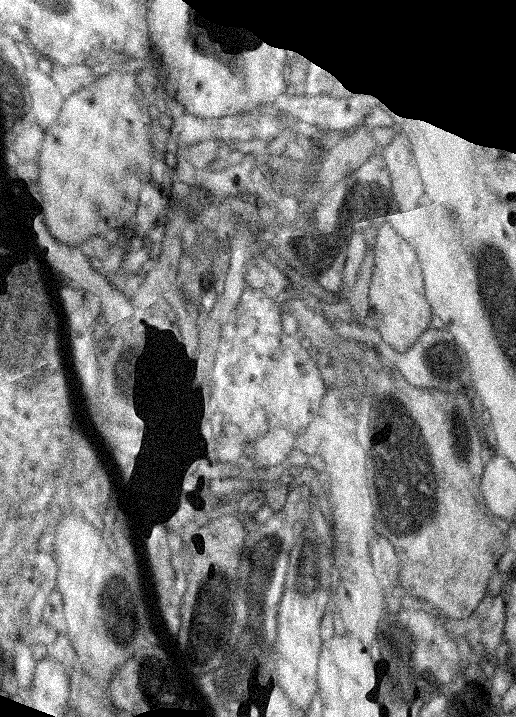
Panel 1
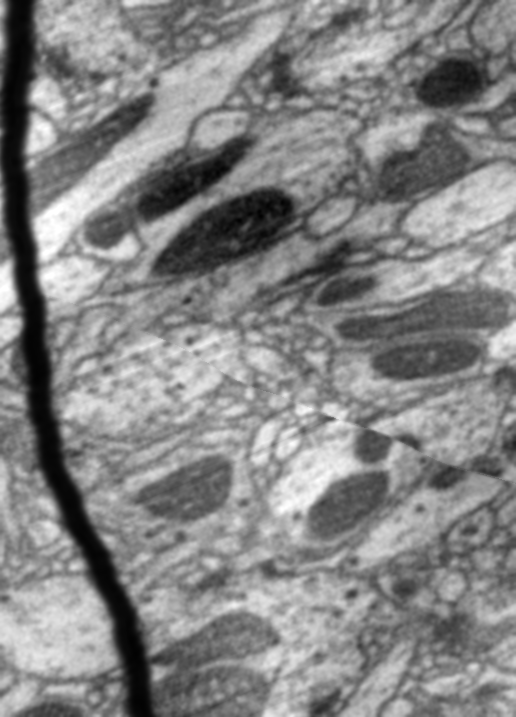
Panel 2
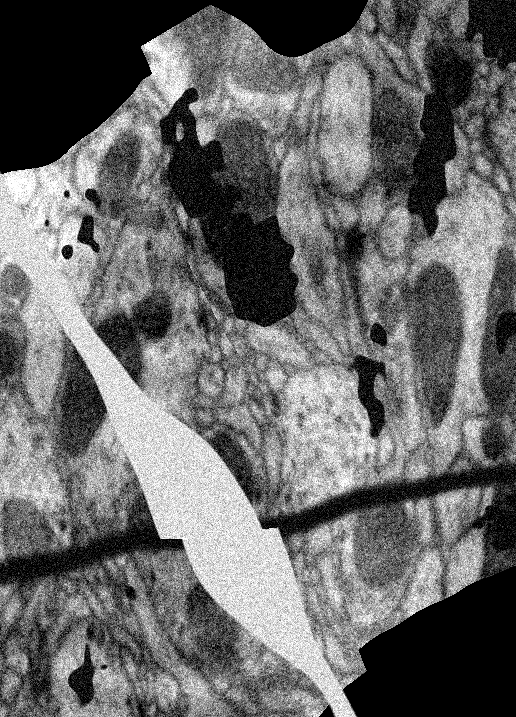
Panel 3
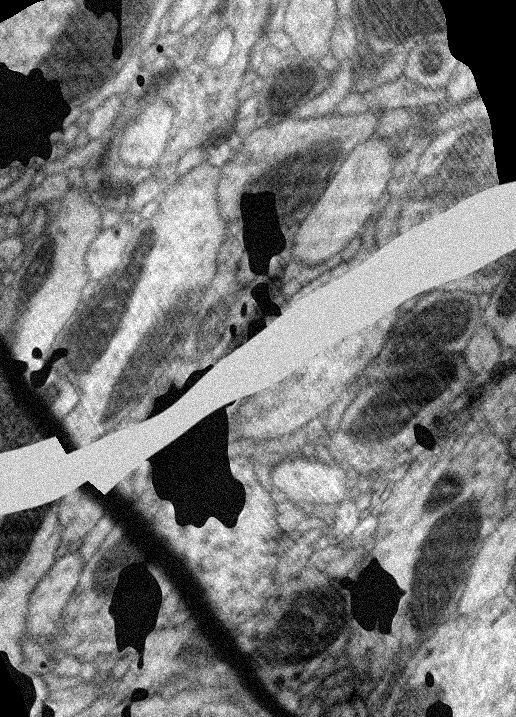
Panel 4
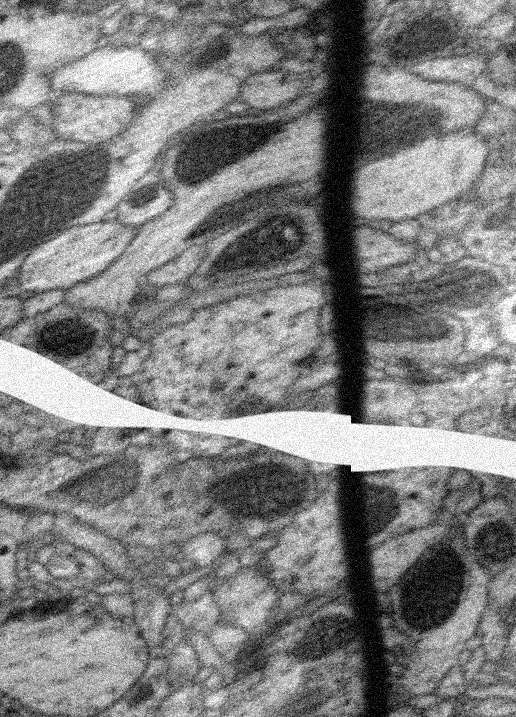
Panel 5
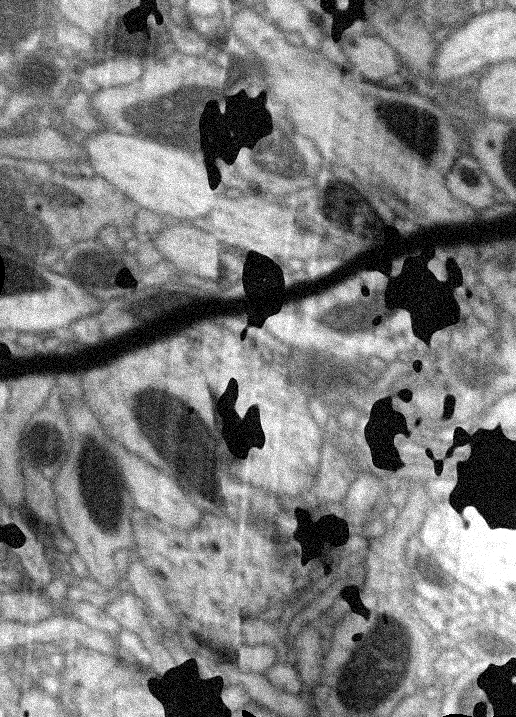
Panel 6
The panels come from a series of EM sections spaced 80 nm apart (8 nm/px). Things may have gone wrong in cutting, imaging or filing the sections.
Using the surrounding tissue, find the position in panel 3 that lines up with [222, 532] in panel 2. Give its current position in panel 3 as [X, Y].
[111, 517]

